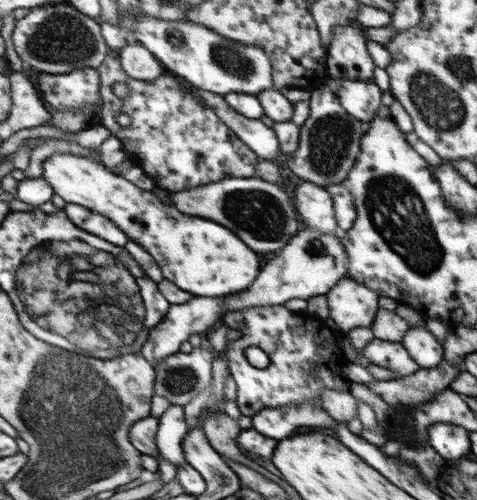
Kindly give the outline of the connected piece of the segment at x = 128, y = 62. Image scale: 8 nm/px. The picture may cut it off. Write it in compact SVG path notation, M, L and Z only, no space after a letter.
M136 39L127 41L126 46L118 56L122 60L122 68L133 79L155 81L158 77L168 72L163 67L162 61L157 59L154 53L151 53Z

